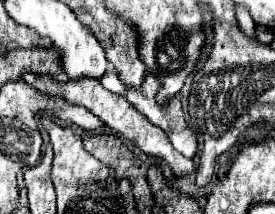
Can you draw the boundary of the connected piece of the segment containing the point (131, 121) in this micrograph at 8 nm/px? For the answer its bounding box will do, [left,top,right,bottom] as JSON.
[23,73,197,179]

